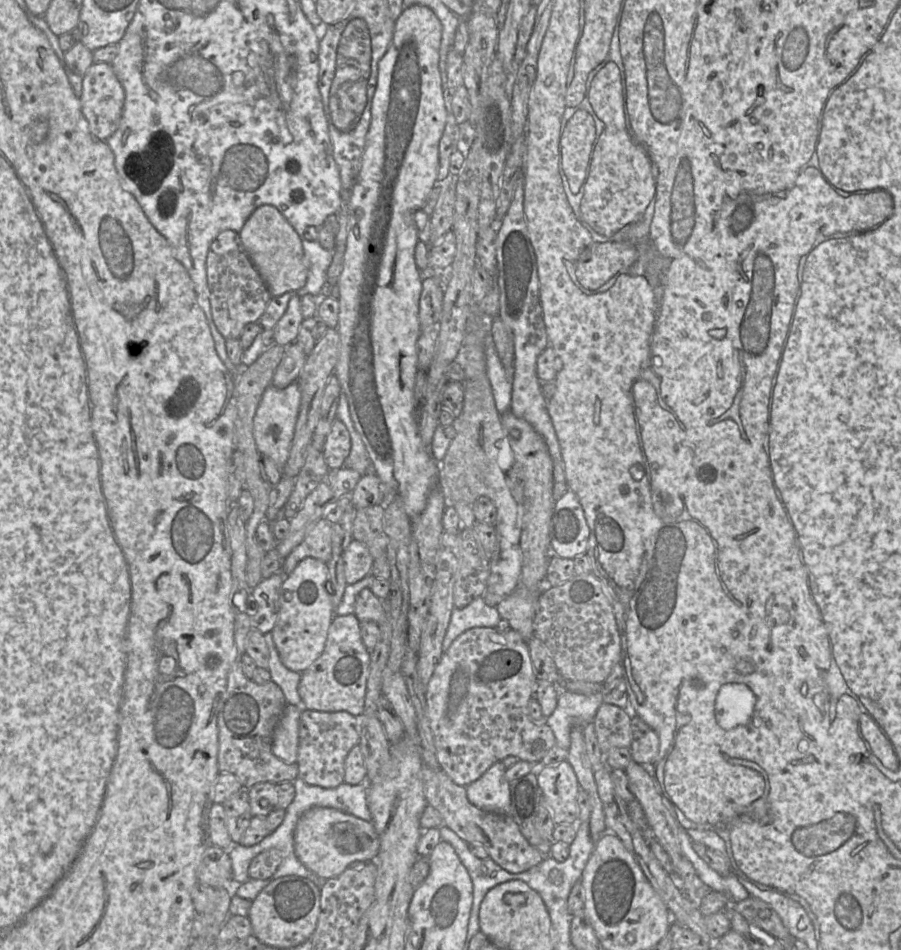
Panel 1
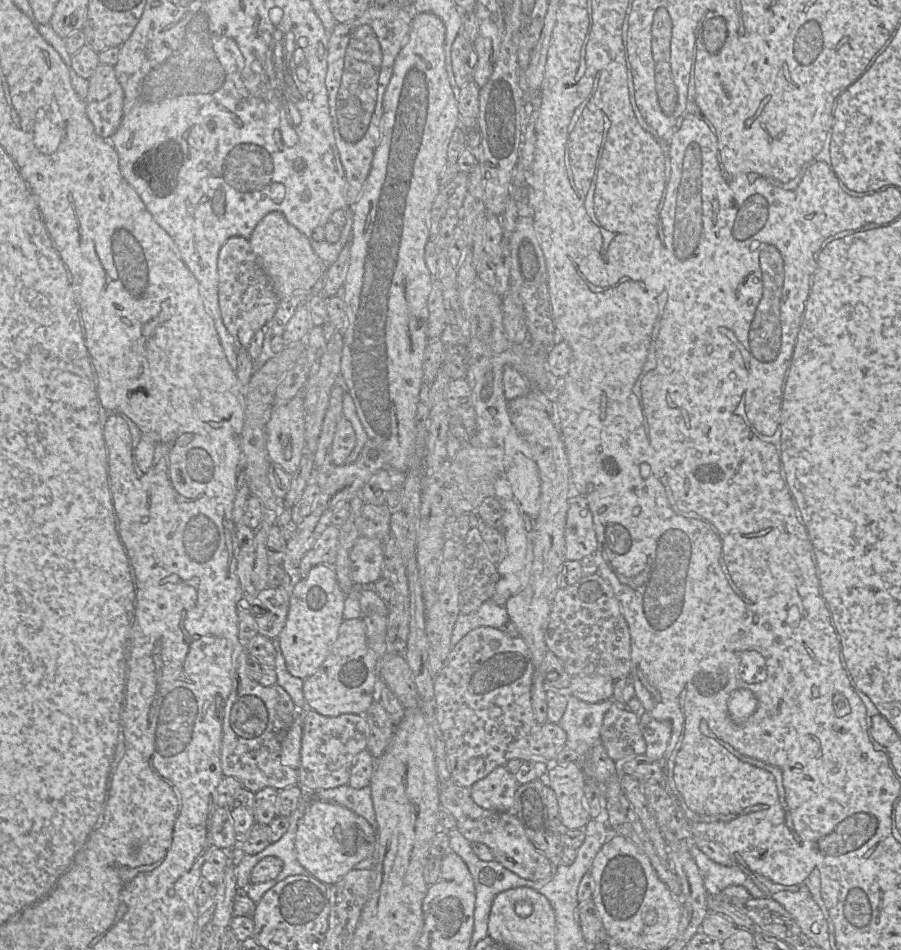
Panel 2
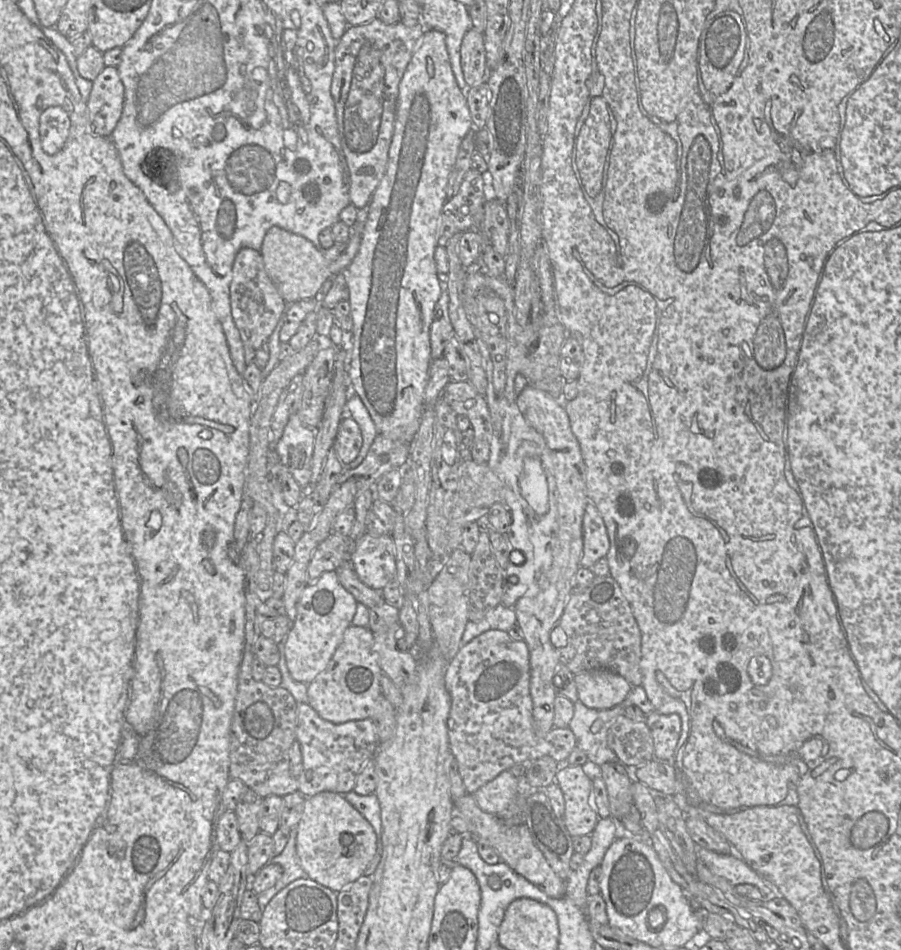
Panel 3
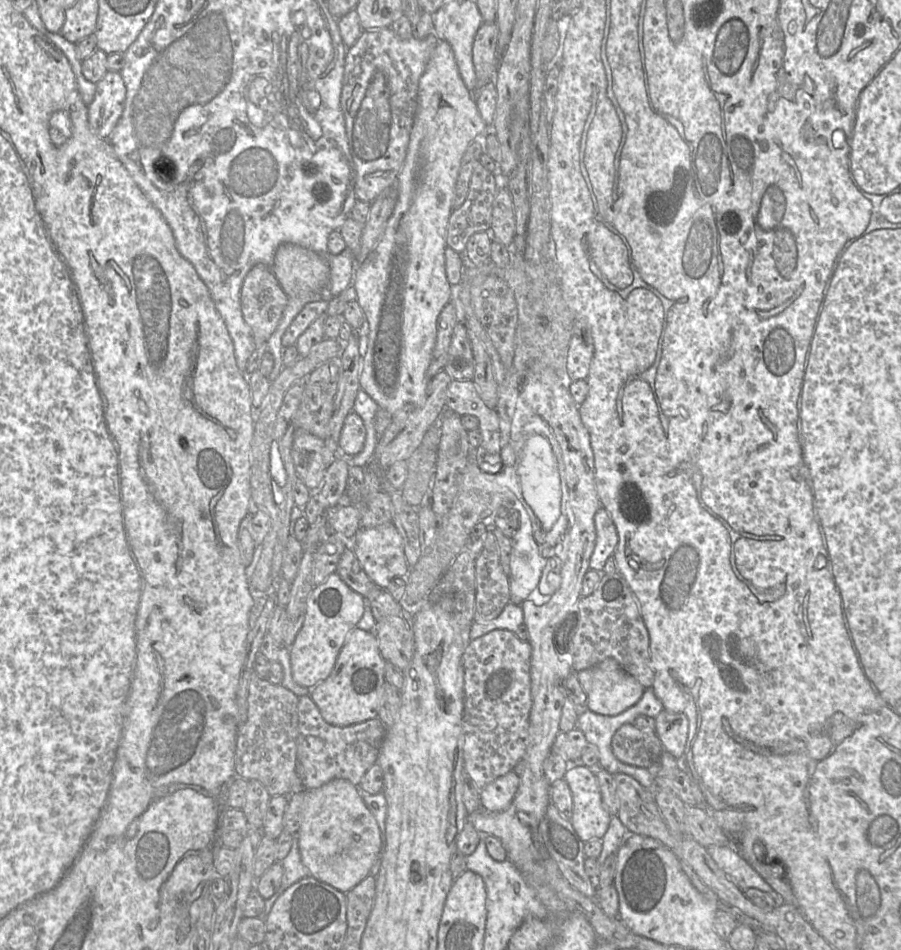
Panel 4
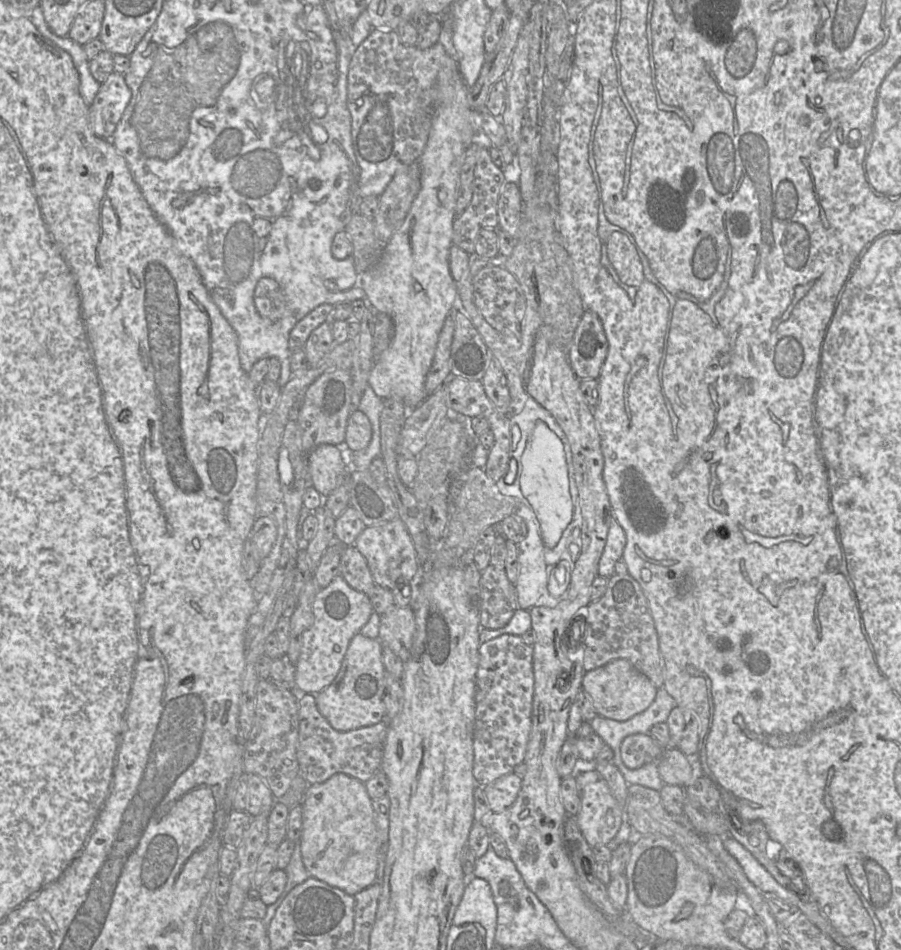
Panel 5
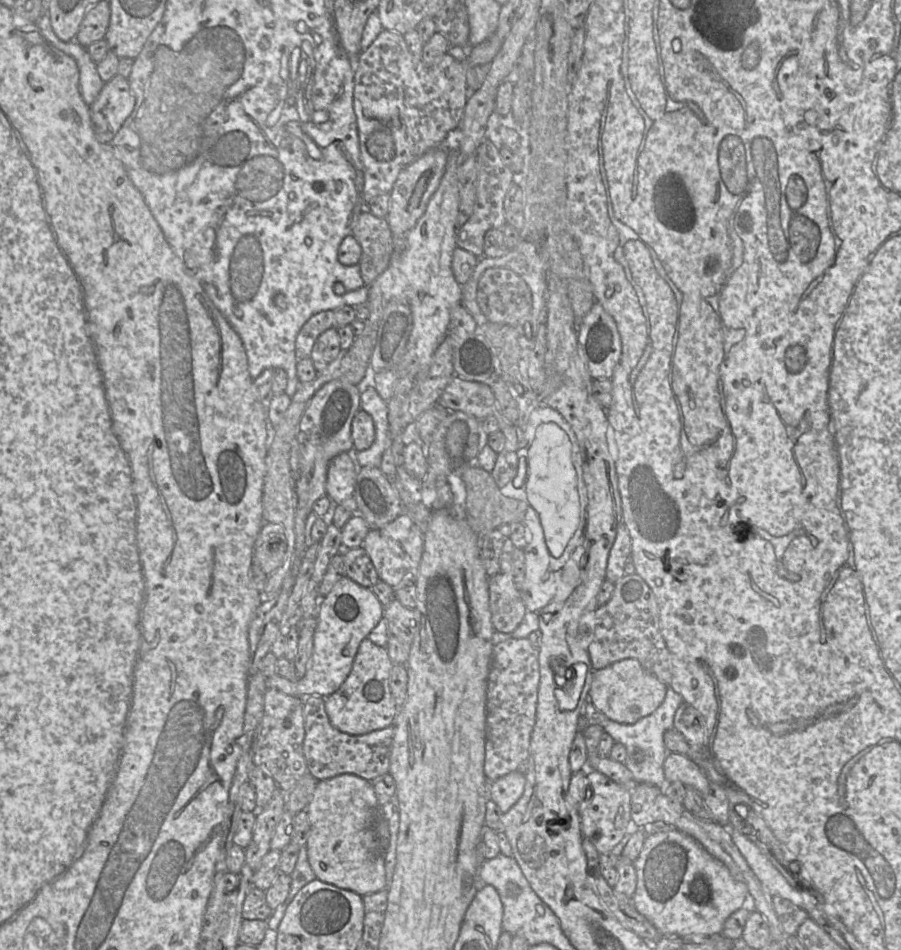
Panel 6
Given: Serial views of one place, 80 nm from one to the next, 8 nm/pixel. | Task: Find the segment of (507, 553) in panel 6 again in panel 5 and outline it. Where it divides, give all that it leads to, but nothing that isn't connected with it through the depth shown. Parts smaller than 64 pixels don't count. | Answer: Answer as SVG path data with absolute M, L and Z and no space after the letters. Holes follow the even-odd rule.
M497 535L489 565L481 571L479 618L482 628L503 628L519 609L514 584L505 570L506 540Z

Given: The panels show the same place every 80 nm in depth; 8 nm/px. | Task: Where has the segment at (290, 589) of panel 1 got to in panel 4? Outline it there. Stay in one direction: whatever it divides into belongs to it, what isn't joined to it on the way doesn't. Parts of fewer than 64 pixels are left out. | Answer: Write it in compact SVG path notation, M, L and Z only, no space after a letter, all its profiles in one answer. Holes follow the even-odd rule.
M337 573L313 588L307 598L303 626L289 648L292 676L298 685L312 689L328 678L346 637L356 628L365 607L365 598L350 589Z

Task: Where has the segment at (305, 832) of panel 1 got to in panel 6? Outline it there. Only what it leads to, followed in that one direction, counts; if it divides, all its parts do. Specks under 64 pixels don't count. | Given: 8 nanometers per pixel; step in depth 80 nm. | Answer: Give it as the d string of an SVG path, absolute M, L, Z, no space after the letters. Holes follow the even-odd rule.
M352 774L319 781L306 812L310 833L305 845L317 879L360 896L386 890L383 847L374 831L379 803L372 782Z

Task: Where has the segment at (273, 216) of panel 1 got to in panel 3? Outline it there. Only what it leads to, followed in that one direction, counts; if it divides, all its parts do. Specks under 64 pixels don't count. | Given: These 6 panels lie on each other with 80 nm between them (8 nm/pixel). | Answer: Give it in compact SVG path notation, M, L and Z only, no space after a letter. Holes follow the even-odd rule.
M367 206L358 210L356 227L354 230L350 229L350 239L344 251L335 260L327 260L311 241L301 235L277 226L267 231L259 252L269 277L287 304L318 297L328 278L334 277L349 267L359 250L367 215Z

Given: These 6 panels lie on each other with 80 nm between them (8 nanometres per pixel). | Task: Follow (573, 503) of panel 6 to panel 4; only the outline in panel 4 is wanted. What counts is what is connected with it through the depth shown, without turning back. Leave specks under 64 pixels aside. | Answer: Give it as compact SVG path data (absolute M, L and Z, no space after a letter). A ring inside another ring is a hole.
M533 435L528 439L522 451L517 473L526 502L539 518L542 529L550 531L561 515L562 489L555 455L544 436Z

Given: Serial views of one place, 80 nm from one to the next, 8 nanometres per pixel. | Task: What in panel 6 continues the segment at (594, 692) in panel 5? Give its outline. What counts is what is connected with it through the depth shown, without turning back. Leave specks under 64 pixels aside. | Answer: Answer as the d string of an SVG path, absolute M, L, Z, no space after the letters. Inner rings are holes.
M623 659L594 671L589 700L609 720L633 724L653 713L663 702L668 687L646 670L636 659Z

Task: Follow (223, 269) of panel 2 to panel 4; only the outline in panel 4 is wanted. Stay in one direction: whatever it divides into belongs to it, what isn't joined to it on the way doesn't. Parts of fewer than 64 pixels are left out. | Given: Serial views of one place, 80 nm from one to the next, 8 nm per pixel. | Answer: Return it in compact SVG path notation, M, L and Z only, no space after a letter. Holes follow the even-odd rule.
M256 264L246 274L241 287L241 311L245 322L252 330L256 345L256 349L249 357L247 363L247 373L259 370L262 355L266 351L265 342L276 330L286 308L287 301L288 297L275 278L270 266Z

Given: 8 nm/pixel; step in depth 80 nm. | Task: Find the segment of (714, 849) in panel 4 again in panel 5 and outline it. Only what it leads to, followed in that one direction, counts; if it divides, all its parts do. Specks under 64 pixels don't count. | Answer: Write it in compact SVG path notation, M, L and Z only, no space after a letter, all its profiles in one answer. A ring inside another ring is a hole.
M724 836L723 844L729 854L741 865L747 878L763 893L774 893L794 905L802 900L801 894L780 885L752 853L733 837Z

